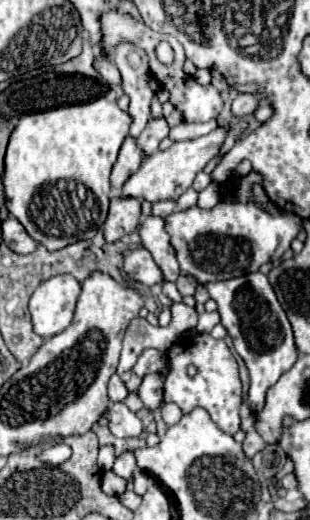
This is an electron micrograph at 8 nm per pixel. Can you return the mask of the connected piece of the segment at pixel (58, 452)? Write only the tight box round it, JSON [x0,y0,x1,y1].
[40,442,70,464]

